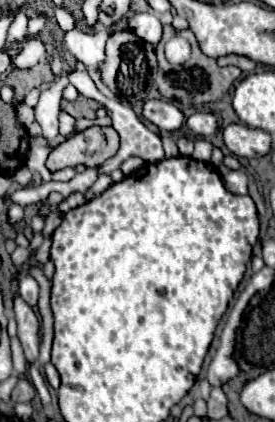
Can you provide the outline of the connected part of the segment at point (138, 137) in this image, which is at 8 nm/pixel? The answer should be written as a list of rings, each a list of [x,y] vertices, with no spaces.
[[[103,99],[105,107],[111,111],[113,127],[121,137],[121,149],[113,159],[107,161],[107,165],[101,167],[101,173],[111,173],[117,169],[127,157],[141,157],[145,163],[157,163],[163,159],[163,145],[159,135],[149,131],[139,117],[133,113],[131,107],[113,101],[113,99]]]

